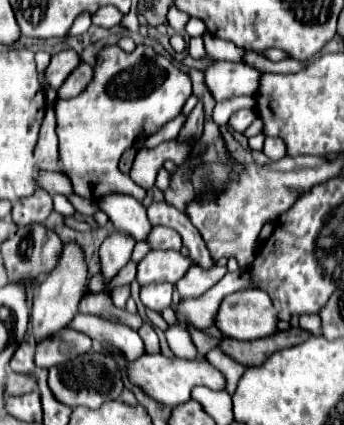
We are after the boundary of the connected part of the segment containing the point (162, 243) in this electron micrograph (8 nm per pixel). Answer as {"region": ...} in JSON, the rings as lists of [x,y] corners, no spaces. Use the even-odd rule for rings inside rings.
{"region":[[[153,227],[153,231],[147,237],[147,243],[151,245],[151,249],[181,251],[181,247],[183,247],[183,241],[177,235],[177,231],[173,231],[169,227]]]}

